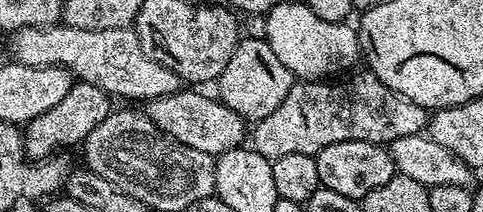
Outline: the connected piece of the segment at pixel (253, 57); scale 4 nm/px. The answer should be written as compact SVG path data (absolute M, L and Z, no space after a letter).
M244 37L233 52L229 64L225 64L225 72L221 72L221 76L217 79L217 87L219 86L217 97L245 120L257 123L265 116L269 116L269 112L274 112L277 104L285 100L285 96L289 96L296 81L289 68L285 68L285 64L277 60L273 48L269 48L267 41L262 37Z

